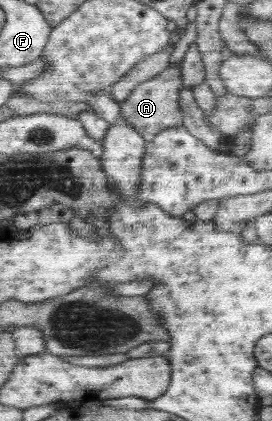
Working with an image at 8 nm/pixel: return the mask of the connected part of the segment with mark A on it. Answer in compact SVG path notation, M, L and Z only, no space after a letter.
M168 67L158 73L150 81L136 86L131 94L120 103L120 117L130 122L146 142L151 142L155 135L165 128L177 127L182 124L183 112L180 109L180 88L183 86L181 67Z

